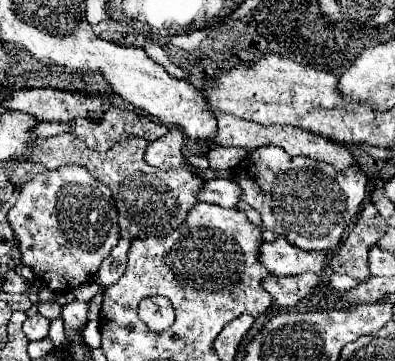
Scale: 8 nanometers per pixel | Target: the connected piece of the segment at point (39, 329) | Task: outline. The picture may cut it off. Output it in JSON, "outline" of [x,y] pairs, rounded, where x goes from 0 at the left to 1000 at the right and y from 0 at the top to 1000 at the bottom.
{"outline":[[[91,870],[61,892],[61,925],[71,942],[122,936],[122,909],[127,909],[127,892],[116,881],[106,881],[101,870]]]}

